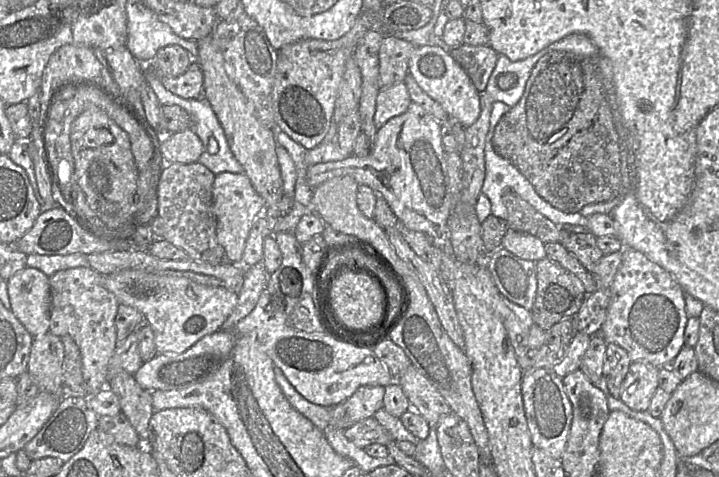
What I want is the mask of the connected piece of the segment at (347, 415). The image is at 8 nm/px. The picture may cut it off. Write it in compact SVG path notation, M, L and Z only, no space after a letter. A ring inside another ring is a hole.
M361 386L344 402L331 407L330 424L338 429L348 429L359 421L372 417L383 408L383 386Z

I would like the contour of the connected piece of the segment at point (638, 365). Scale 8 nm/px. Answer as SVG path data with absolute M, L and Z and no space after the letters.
M632 362L621 386L619 399L635 411L648 411L659 387L660 369L646 362Z

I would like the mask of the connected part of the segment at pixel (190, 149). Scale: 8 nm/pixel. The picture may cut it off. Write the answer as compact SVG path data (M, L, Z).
M190 129L166 135L160 143L163 165L196 163L202 153L202 142Z

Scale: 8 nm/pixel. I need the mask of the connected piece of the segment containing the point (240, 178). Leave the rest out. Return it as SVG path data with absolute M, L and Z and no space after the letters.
M244 173L215 175L212 198L213 209L217 218L216 235L218 243L224 248L230 262L240 263L252 225L266 209L265 201L255 191L251 181Z

